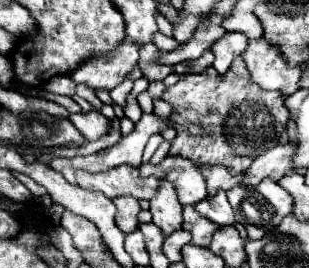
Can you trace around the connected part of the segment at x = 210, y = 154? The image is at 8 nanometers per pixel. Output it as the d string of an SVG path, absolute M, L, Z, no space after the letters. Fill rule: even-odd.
M240 57L232 61L226 75L216 73L212 67L204 73L180 75L180 81L168 87L162 99L174 107L170 119L174 121L176 139L170 155L190 159L196 165L224 165L230 173L244 173L258 155L280 141L290 121L284 95L254 85Z

